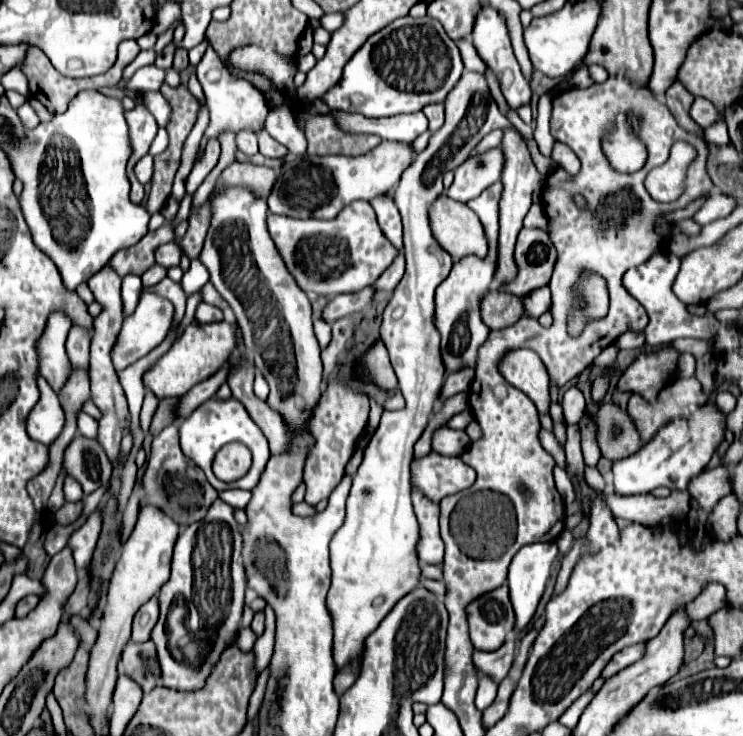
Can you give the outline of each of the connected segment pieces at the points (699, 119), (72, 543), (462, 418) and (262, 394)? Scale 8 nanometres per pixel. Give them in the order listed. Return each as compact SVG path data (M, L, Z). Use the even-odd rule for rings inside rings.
M696 98L694 104L690 106L690 118L700 126L700 128L706 128L710 124L714 124L718 120L718 114L716 110L712 110L712 104L710 102L704 102L704 98Z
M92 514L70 534L68 548L72 550L76 566L84 566L84 562L88 562L88 554L92 554L92 546L96 544L96 534L100 534L100 514Z
M464 410L464 412L460 412L460 414L456 414L454 418L450 418L448 422L446 422L446 426L450 426L450 428L466 428L466 424L472 420L472 412L470 410Z
M256 372L256 378L254 378L254 392L256 392L256 396L258 396L260 400L266 400L266 398L268 398L270 388L268 388L268 382L266 382L266 378L264 378L262 372Z

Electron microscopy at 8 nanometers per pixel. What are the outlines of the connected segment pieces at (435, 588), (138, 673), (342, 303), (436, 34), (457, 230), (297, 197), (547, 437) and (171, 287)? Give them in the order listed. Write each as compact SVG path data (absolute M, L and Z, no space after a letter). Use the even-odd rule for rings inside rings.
M421 569L420 584L425 588L427 588L432 593L434 593L435 595L440 596L446 594L446 585L443 579L443 569L442 569L442 578L440 578L440 580L432 580L432 578L424 578L424 576L422 576Z
M130 640L122 652L120 662L122 662L124 672L128 672L130 678L136 680L144 692L160 684L160 670L158 670L156 650L152 642L136 644Z
M372 286L368 290L360 290L360 294L342 294L326 304L326 308L322 310L322 320L334 322L348 314L360 312L370 304L372 304Z
M404 16L404 18L390 22L380 32L372 34L364 42L364 46L360 50L356 50L356 54L346 62L340 82L334 84L322 96L322 102L330 110L336 108L336 110L344 110L344 112L360 112L370 118L412 114L416 110L422 110L430 102L442 102L448 96L448 92L452 90L452 86L460 80L462 68L464 66L460 60L458 46L456 46L456 42L452 42L446 36L446 32L438 20L434 26L434 20L430 16L424 16L424 18Z
M448 196L432 206L432 232L454 260L470 254L486 258L488 254L488 240L478 216L466 204L452 202Z
M382 142L376 150L364 156L286 156L278 172L274 188L268 196L268 208L272 214L290 218L316 218L332 220L340 210L354 200L372 200L386 196L400 174L412 162L412 146L400 142Z
M540 428L540 444L542 444L542 448L548 452L548 454L552 454L554 456L554 460L556 460L556 464L558 466L562 466L564 468L564 450L560 448L560 444L556 442L556 438L554 438L554 434L550 432L550 430L544 430L544 428Z
M164 278L164 282L156 284L156 286L154 286L154 288L150 288L150 290L156 290L158 294L164 294L164 296L166 296L174 306L176 306L176 318L174 318L172 328L174 328L178 322L182 322L184 308L186 308L186 296L184 296L184 292L182 292L180 284L172 282L170 278Z

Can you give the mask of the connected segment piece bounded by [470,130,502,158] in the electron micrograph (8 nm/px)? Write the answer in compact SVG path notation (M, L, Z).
M494 130L492 134L488 134L488 136L482 138L482 142L470 152L470 158L478 156L478 154L484 154L484 152L496 148L496 146L500 146L500 140L502 140L502 130Z

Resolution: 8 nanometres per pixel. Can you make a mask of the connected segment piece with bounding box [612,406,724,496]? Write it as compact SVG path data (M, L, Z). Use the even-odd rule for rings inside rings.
M698 406L694 408L686 418L680 418L676 422L666 424L646 446L644 450L632 454L632 458L622 458L612 464L612 486L618 496L638 496L638 494L650 494L652 490L666 486L672 490L686 490L690 480L696 478L706 464L710 462L714 450L724 440L724 416L716 406Z

